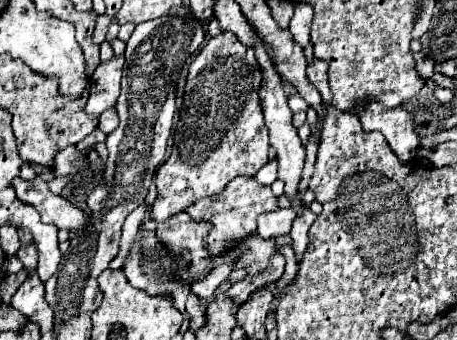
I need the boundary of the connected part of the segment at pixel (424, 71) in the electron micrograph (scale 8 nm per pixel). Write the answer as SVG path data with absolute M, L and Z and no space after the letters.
M422 53L416 55L416 69L418 69L418 75L422 77L424 83L428 83L434 75L434 61Z

